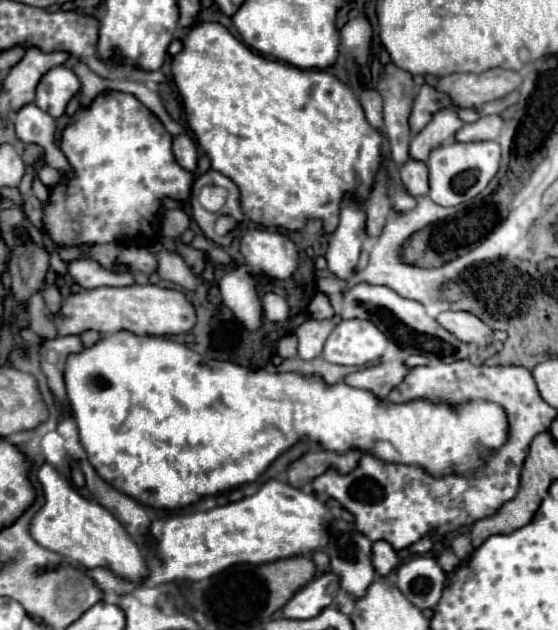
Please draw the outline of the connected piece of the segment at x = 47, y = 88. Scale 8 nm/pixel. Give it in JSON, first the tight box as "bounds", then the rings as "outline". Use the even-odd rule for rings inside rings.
{"bounds":[35,66,81,118],"outline":[[[57,66],[43,76],[43,82],[39,82],[35,104],[53,118],[59,118],[65,114],[67,104],[79,92],[81,92],[81,82],[77,74],[67,66]]]}

